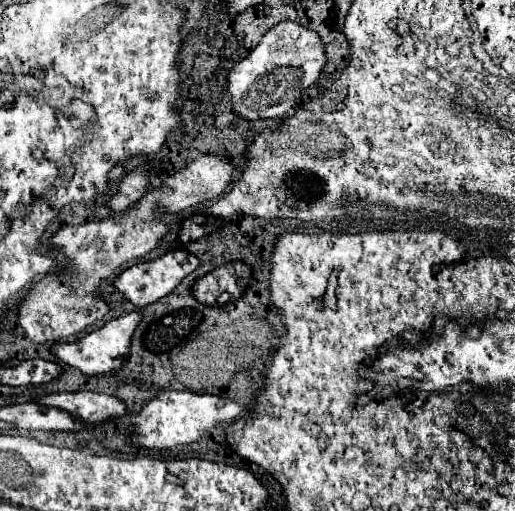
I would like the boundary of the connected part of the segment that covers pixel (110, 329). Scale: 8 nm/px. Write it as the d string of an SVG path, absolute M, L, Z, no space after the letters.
M137 311L121 315L109 323L105 323L103 327L99 327L97 331L89 333L87 337L75 341L75 343L57 343L51 347L51 353L65 365L79 369L85 375L101 375L101 373L109 373L109 371L117 371L123 363L123 355L129 351L129 343L131 343L131 335L137 329L141 321L141 315Z

